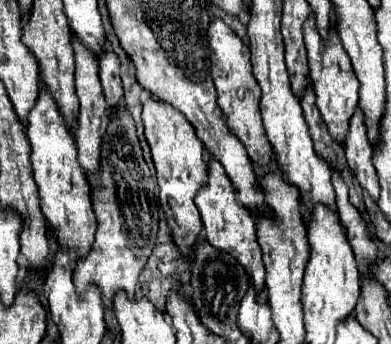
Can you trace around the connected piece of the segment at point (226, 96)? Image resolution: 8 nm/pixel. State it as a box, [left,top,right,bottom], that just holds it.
[208,17,272,167]

